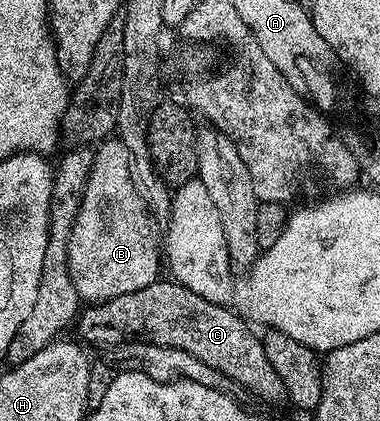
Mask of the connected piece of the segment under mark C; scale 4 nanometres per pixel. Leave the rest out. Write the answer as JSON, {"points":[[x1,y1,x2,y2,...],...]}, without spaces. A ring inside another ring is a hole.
{"points":[[159,278,144,286,144,290,132,290,132,294,120,294,120,298,83,307,76,327,87,345,121,346,129,340,143,340,156,346,184,350,184,354,192,354,192,358,204,362,204,366,212,366,212,370,219,372,229,383,231,380,247,388,252,395,270,404,283,403,286,400,284,382,280,382,276,370,272,370,259,333,254,333,255,329,243,320,230,306,208,302,208,298,200,298,200,294,173,279]]}

